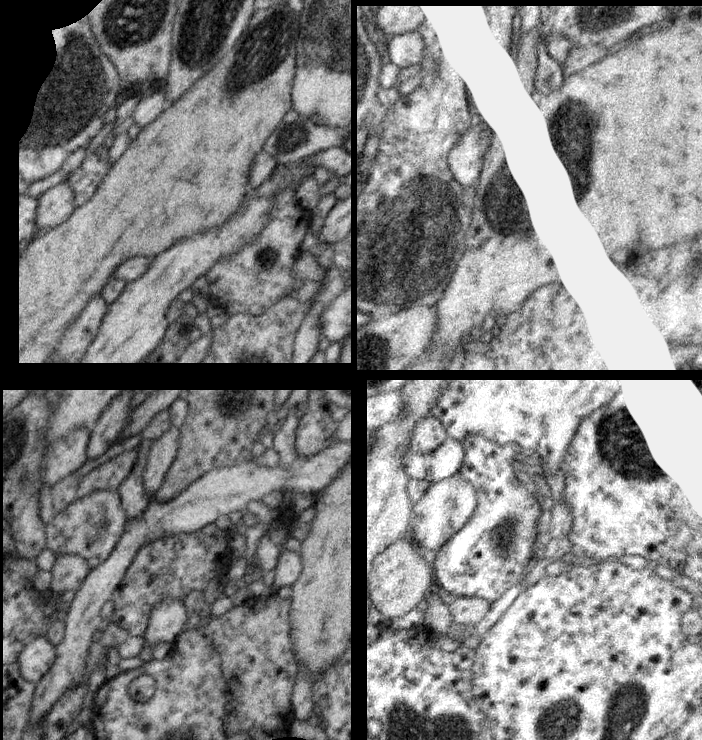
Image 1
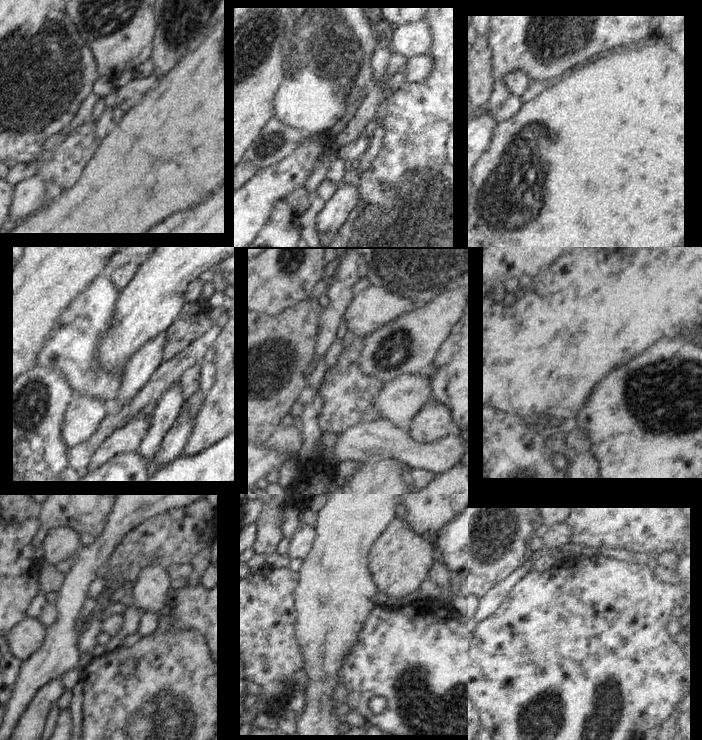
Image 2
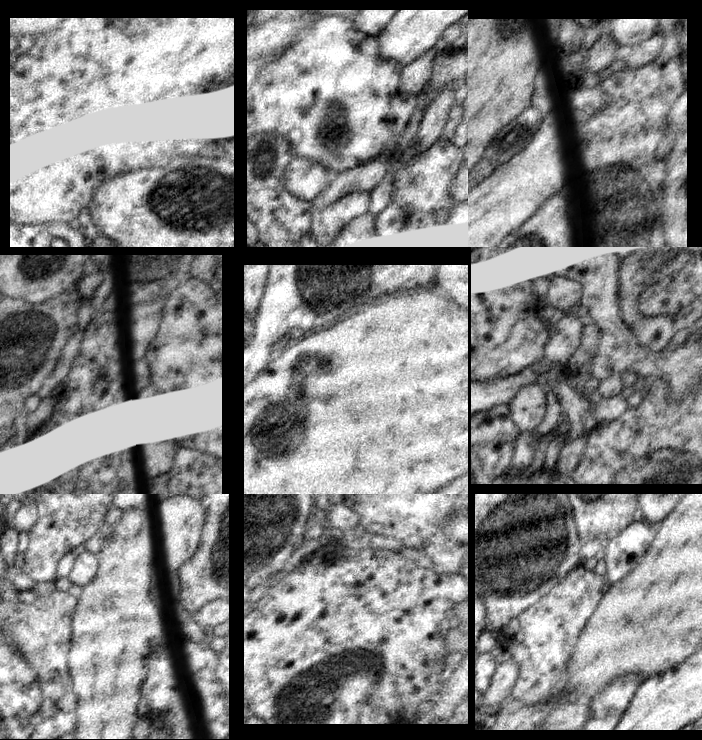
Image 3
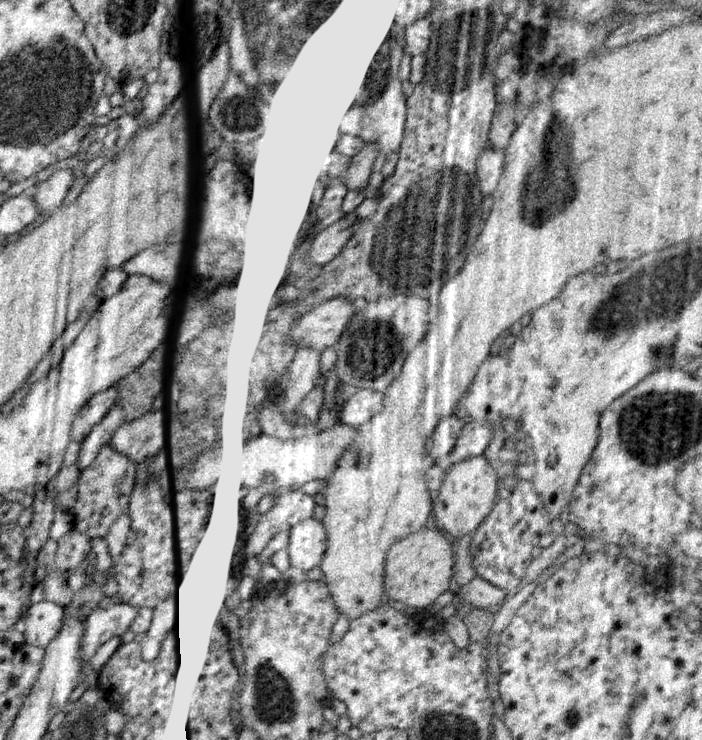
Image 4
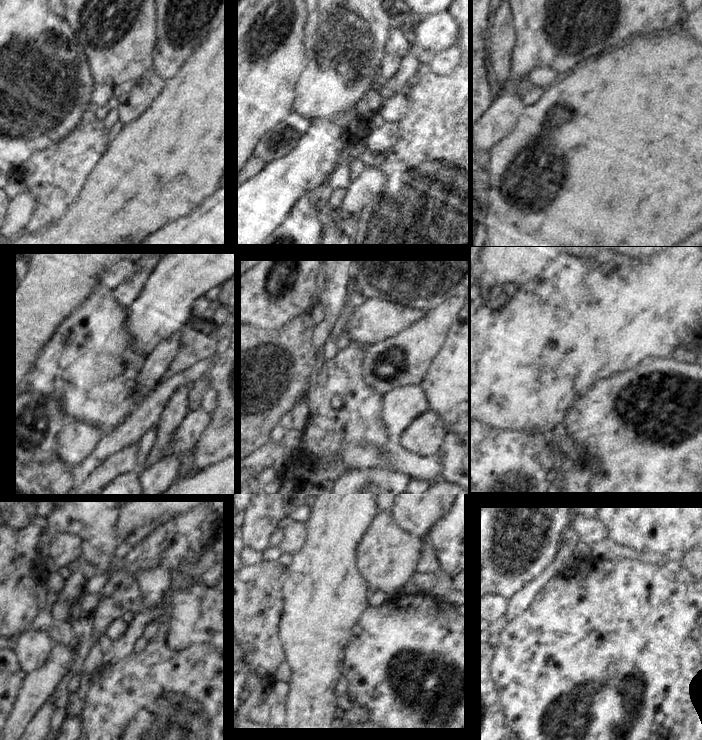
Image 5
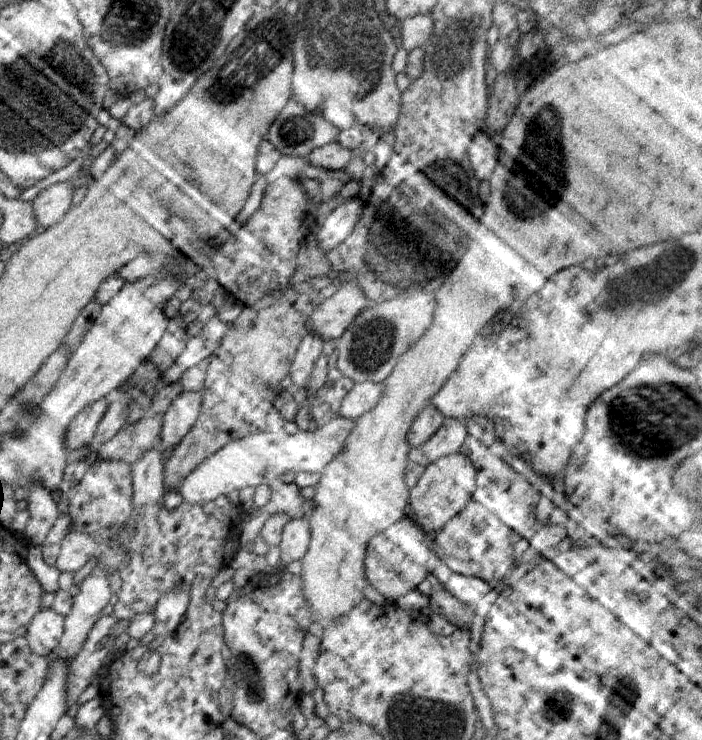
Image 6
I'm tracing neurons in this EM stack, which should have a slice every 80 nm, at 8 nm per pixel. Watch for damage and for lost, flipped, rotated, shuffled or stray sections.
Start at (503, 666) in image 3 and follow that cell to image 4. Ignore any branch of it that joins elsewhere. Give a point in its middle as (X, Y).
(50, 195)

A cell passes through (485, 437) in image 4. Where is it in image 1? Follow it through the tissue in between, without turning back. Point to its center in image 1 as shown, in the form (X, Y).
(448, 461)

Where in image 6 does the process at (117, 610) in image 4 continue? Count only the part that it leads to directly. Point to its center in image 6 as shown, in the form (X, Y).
(82, 672)

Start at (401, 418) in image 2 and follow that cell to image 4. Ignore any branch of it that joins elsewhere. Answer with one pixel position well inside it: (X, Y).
(365, 403)

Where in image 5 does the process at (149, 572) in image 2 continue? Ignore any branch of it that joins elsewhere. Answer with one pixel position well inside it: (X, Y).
(154, 585)

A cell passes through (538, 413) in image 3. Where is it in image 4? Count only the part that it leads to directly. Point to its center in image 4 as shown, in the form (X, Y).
(43, 623)

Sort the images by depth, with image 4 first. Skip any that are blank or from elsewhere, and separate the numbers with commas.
4, 6, 1, 2, 5, 3

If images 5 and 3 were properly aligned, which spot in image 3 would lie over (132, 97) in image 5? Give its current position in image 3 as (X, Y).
(620, 552)

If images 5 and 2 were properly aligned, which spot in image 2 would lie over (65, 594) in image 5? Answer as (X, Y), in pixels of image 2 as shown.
(59, 586)

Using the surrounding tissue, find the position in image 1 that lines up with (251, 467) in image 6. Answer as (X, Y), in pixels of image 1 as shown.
(239, 494)

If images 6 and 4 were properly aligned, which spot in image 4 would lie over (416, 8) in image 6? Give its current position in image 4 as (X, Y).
(423, 12)

